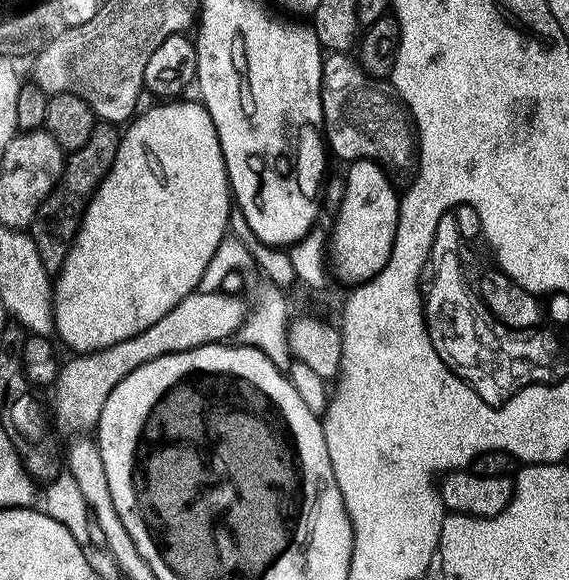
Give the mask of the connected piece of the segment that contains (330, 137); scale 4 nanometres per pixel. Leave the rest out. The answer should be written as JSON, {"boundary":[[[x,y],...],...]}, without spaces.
{"boundary":[[[331,51],[323,58],[323,74],[321,75],[321,103],[323,104],[323,131],[325,134],[325,145],[332,154],[335,153],[343,160],[343,163],[352,161],[375,161],[384,168],[384,178],[391,184],[391,190],[397,191],[395,187],[395,177],[399,175],[413,175],[413,170],[417,168],[417,133],[413,128],[413,122],[407,112],[406,105],[399,100],[394,88],[390,84],[384,83],[382,80],[370,77],[370,75],[359,66],[358,60],[354,56],[348,55],[343,51]]]}

